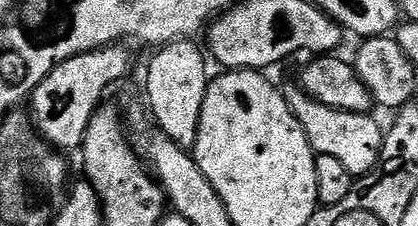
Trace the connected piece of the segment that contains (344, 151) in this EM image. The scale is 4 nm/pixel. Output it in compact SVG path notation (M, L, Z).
M295 85L286 88L285 94L292 113L305 129L305 137L316 155L334 157L337 161L341 161L341 165L345 165L345 169L349 169L353 177L367 175L377 165L385 131L382 126L379 128L377 120L371 119L370 114L358 115L326 107L317 100L310 99L306 92Z

